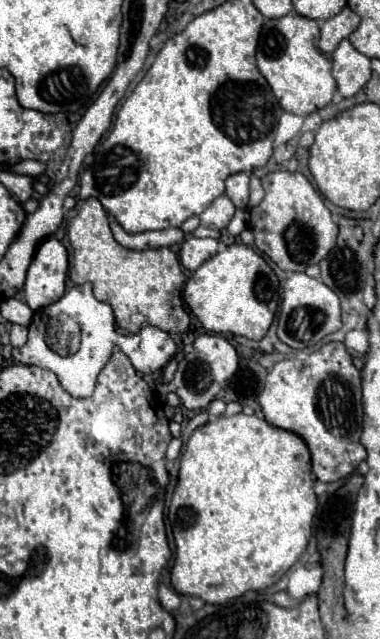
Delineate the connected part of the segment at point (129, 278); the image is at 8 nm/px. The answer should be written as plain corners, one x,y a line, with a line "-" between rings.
86,199
82,203
80,213
68,225
67,236
73,250
68,277
75,285
90,281
94,285
94,297
114,309
116,325
122,331
136,333
150,325
166,333
182,333
190,327
188,313
180,309
182,301
176,303
176,295
180,295
180,287
184,286
186,276
182,275
180,261
173,250
160,247
130,251
118,245
108,227
108,213
98,199

